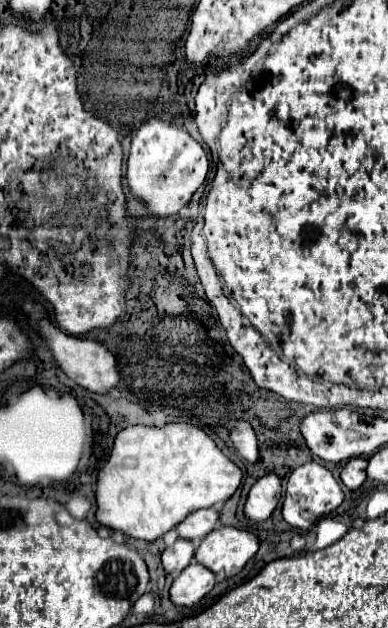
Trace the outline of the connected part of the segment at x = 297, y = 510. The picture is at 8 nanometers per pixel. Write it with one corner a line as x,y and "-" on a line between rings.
308,462
308,464
296,468
288,478
282,516
292,528
310,530
320,518
334,512
342,504
342,500
344,500
344,492
340,488
340,484
336,482
334,474
326,466
322,466
318,462

